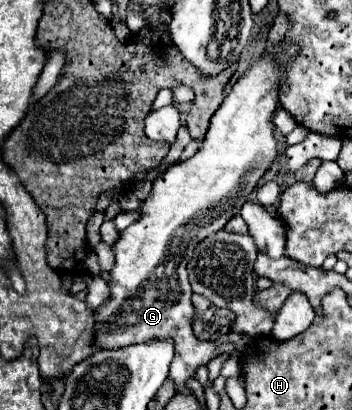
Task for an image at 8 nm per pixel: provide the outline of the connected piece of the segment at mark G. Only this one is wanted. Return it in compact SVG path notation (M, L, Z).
M276 42L272 46L272 50L264 52L234 82L234 86L230 88L222 106L212 116L210 128L206 132L206 138L204 138L200 150L192 158L170 166L158 180L154 180L154 188L152 188L148 200L142 204L144 216L136 224L122 230L118 242L114 244L116 262L114 262L114 270L110 272L112 280L108 284L112 298L100 310L94 312L94 316L96 316L96 328L94 328L96 346L98 348L122 348L122 346L138 344L142 340L172 338L174 340L174 360L170 364L170 378L176 382L178 392L190 394L190 390L184 384L186 378L194 376L196 370L200 366L208 364L210 360L222 356L222 354L230 354L230 350L234 348L232 342L216 346L214 342L202 342L194 336L194 332L192 332L194 306L190 300L192 288L188 282L186 264L192 258L194 246L202 238L222 230L224 224L232 216L240 214L242 204L250 198L258 180L272 166L272 162L276 158L276 138L274 138L272 118L274 118L274 112L280 102L278 94L280 94L282 82L286 78L286 74L278 66L278 60L280 60L280 54L292 58L292 56L298 56L298 52L300 52L300 48L294 42Z

